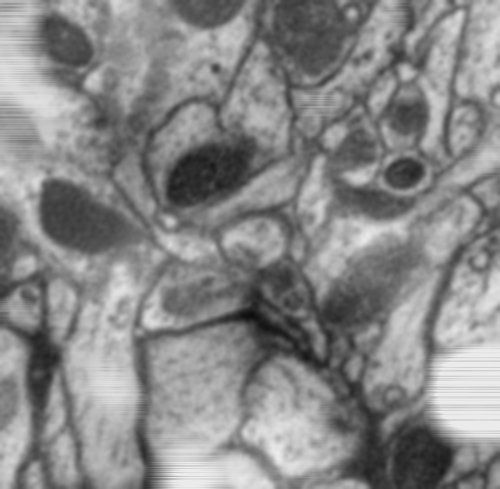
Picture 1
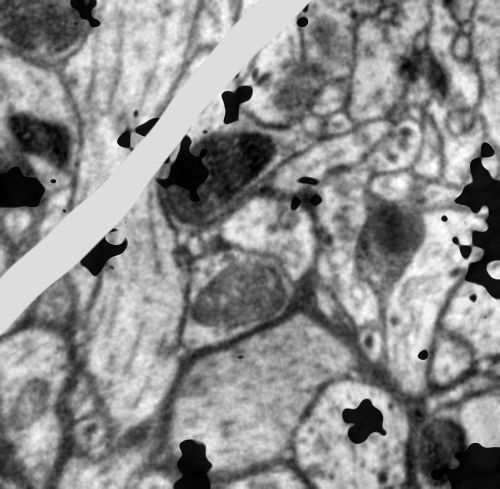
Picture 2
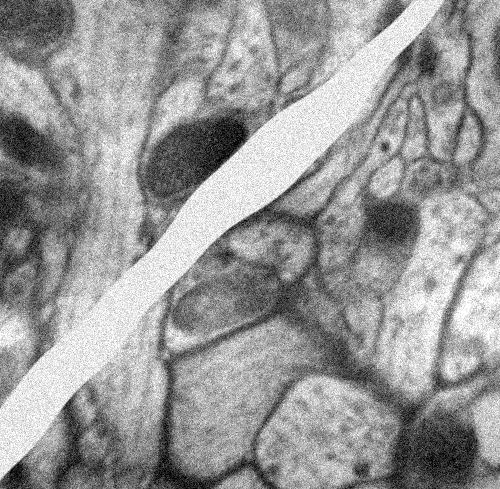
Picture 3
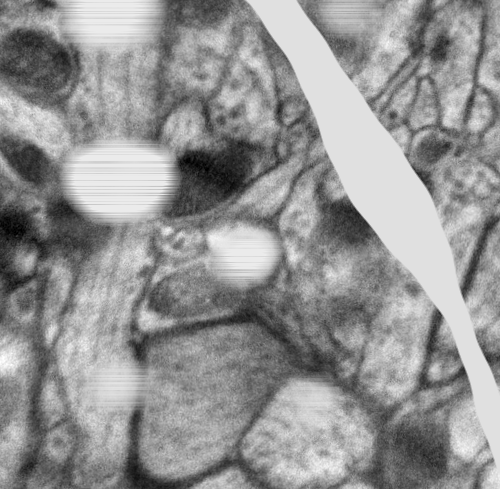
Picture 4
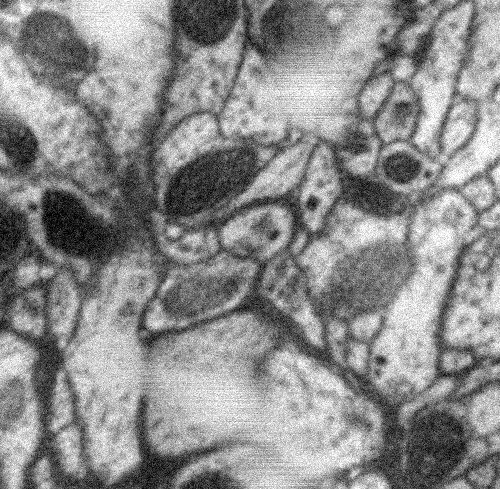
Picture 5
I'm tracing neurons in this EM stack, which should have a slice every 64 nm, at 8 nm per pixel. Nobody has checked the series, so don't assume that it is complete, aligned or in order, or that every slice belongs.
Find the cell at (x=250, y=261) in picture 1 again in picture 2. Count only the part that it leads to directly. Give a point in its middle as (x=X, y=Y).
(x=267, y=224)

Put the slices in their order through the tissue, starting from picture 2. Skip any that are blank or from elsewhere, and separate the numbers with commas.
2, 3, 4, 5, 1

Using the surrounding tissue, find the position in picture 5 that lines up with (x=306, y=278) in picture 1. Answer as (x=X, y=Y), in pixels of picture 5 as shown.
(x=301, y=266)

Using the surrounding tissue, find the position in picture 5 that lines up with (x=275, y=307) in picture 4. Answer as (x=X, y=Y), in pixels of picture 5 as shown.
(x=287, y=284)

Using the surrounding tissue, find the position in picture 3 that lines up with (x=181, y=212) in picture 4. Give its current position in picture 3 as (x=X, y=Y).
(x=170, y=190)

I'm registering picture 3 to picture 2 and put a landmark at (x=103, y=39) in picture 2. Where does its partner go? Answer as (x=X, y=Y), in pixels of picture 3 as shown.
(x=81, y=40)

